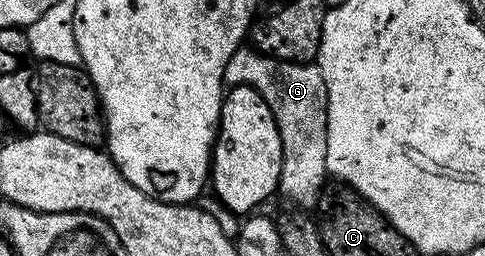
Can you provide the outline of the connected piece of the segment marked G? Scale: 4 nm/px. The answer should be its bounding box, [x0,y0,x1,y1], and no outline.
[224,46,328,209]

